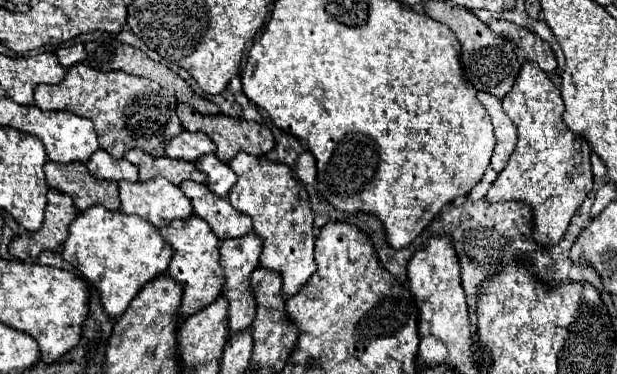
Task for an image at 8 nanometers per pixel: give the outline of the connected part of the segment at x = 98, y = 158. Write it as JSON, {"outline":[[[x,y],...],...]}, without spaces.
{"outline":[[[98,150],[92,154],[92,158],[88,162],[88,170],[94,178],[100,178],[100,180],[138,182],[138,168],[134,164],[130,164],[126,158],[122,158],[122,160],[112,158],[106,150]]]}

